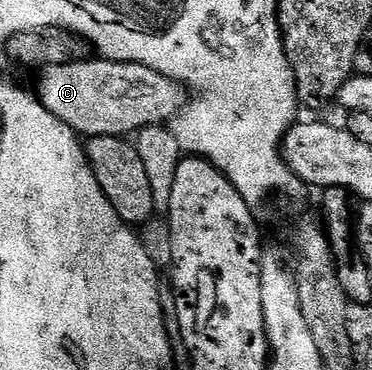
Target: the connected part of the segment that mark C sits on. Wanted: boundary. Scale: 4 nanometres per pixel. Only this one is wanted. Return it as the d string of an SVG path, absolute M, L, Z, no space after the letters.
M94 56L76 64L45 67L41 74L42 79L39 80L38 92L36 91L37 100L44 108L48 108L48 112L52 112L52 116L56 116L74 129L75 134L85 136L87 139L96 136L126 138L137 135L139 131L149 126L169 123L182 112L182 107L188 101L187 91L181 84L135 62L109 62L107 58Z

